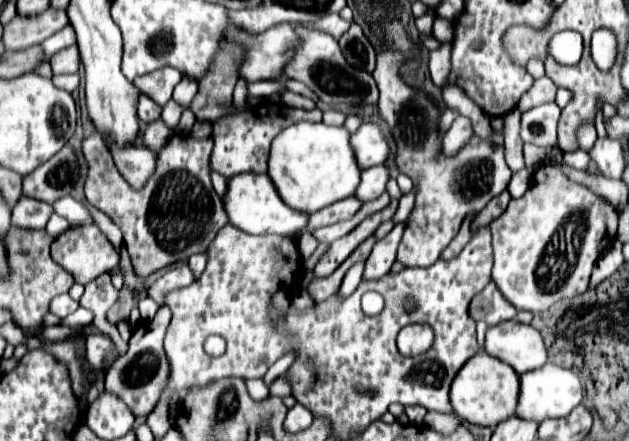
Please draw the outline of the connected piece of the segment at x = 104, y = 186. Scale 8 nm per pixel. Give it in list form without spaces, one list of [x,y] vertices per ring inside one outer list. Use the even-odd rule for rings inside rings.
[[[94,131],[84,139],[82,155],[88,165],[84,195],[120,227],[138,277],[148,277],[176,261],[186,261],[194,253],[204,253],[216,233],[228,223],[222,199],[210,181],[210,151],[212,139],[196,141],[188,135],[174,135],[162,147],[158,167],[148,185],[134,191],[118,173],[101,135]]]

